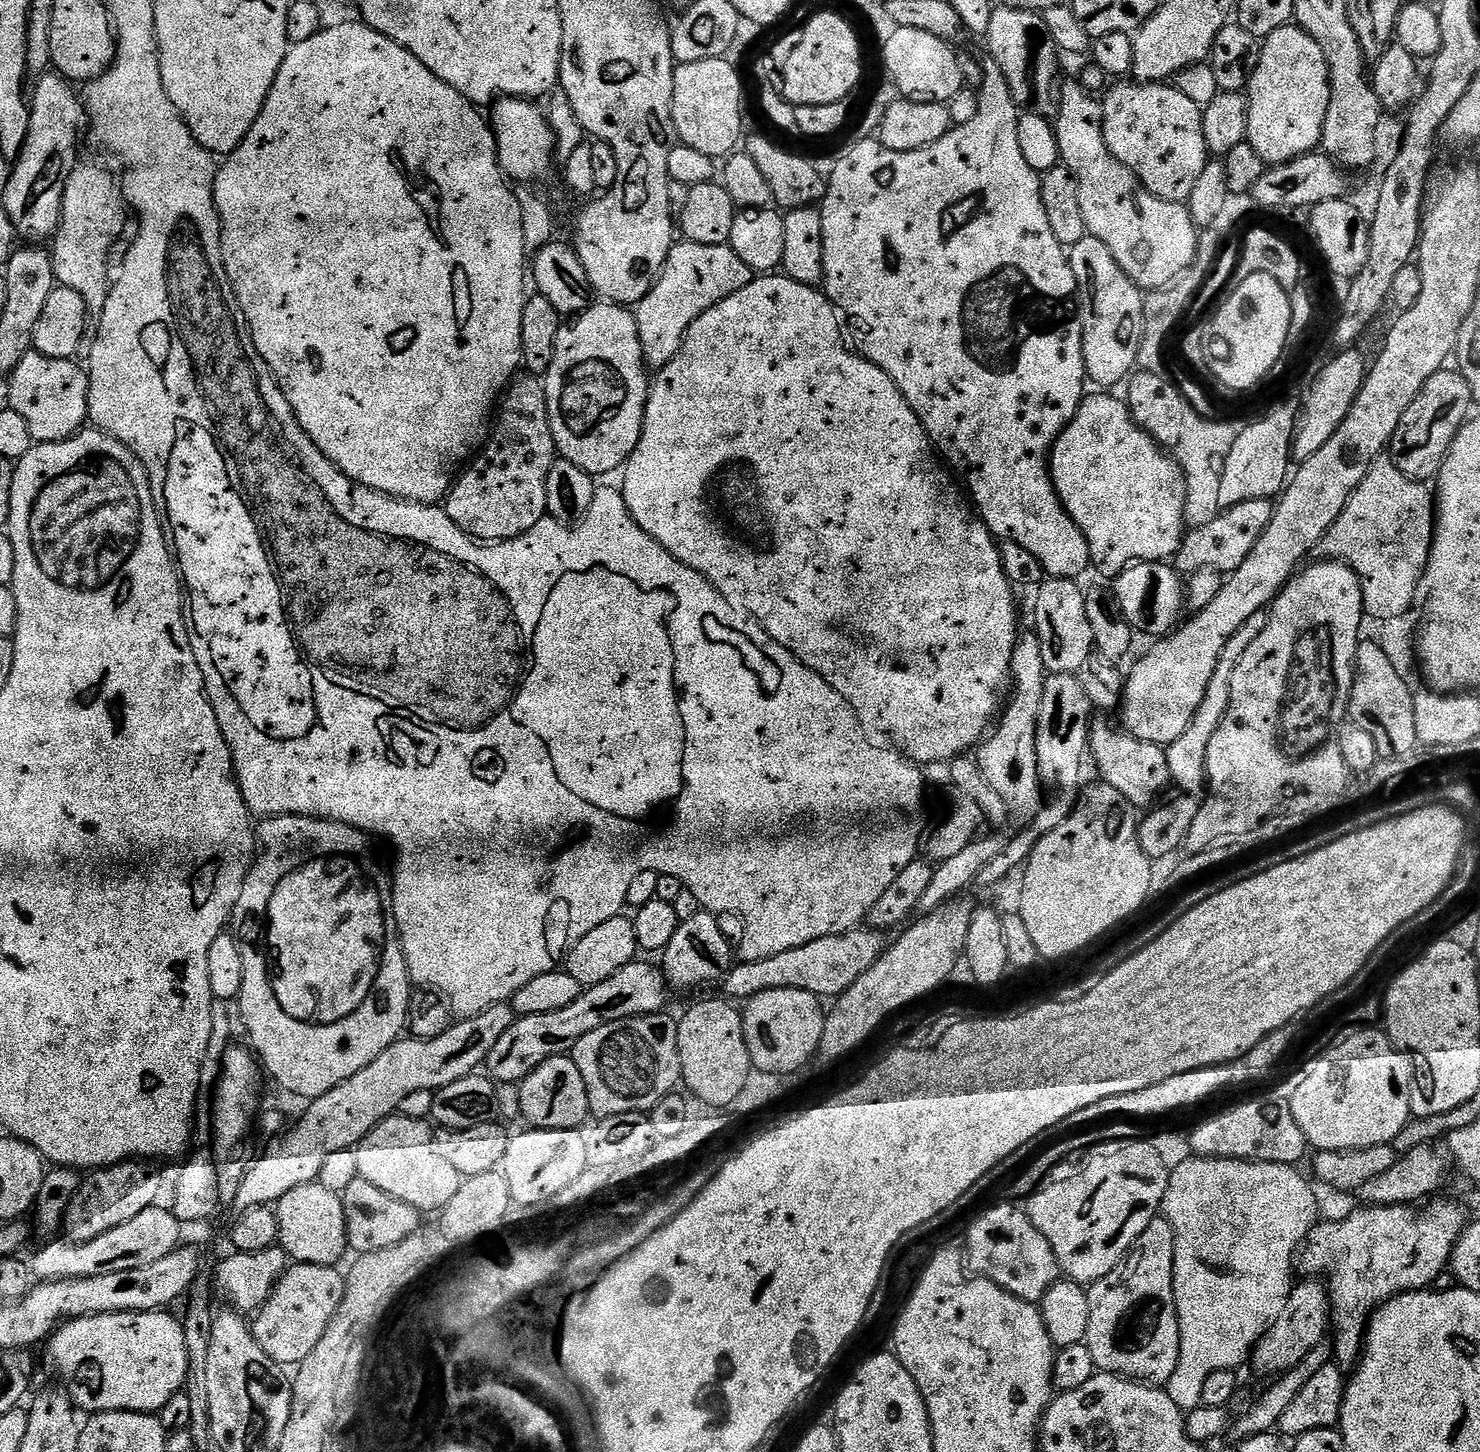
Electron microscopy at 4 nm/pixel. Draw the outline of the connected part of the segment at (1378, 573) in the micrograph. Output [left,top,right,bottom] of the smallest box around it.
[1318,458,1436,618]

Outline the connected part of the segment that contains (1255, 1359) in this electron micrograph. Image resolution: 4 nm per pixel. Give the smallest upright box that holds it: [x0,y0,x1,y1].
[1250,1279,1332,1378]

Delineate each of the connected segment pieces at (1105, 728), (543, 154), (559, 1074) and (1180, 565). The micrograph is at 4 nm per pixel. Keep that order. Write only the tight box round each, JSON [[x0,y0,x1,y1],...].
[[1088,719,1172,810],[490,98,552,182],[519,1055,589,1130],[1174,499,1275,574]]

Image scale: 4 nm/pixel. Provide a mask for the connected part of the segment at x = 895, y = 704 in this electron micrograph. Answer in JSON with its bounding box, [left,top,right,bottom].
[622,274,1018,766]

